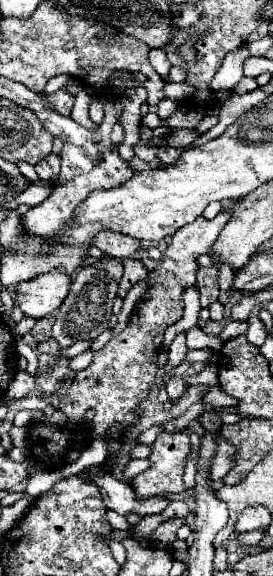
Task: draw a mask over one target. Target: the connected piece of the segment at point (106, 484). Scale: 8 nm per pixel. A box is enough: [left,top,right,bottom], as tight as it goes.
[86,466,168,516]

